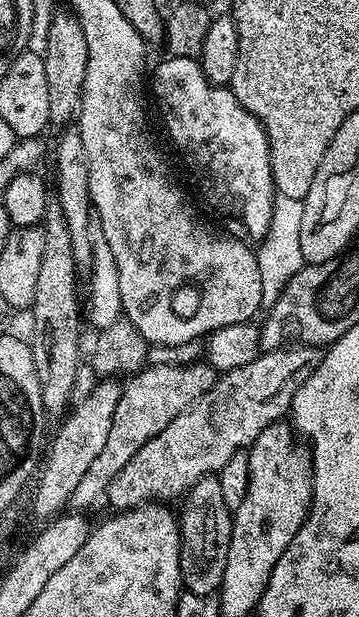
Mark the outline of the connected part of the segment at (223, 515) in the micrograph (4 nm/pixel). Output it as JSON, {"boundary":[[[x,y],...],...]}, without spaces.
{"boundary":[[[219,476],[198,479],[198,483],[194,483],[184,494],[182,504],[184,506],[178,509],[180,580],[187,592],[210,597],[220,588],[232,534],[232,513],[226,507],[226,499],[222,499]]]}

